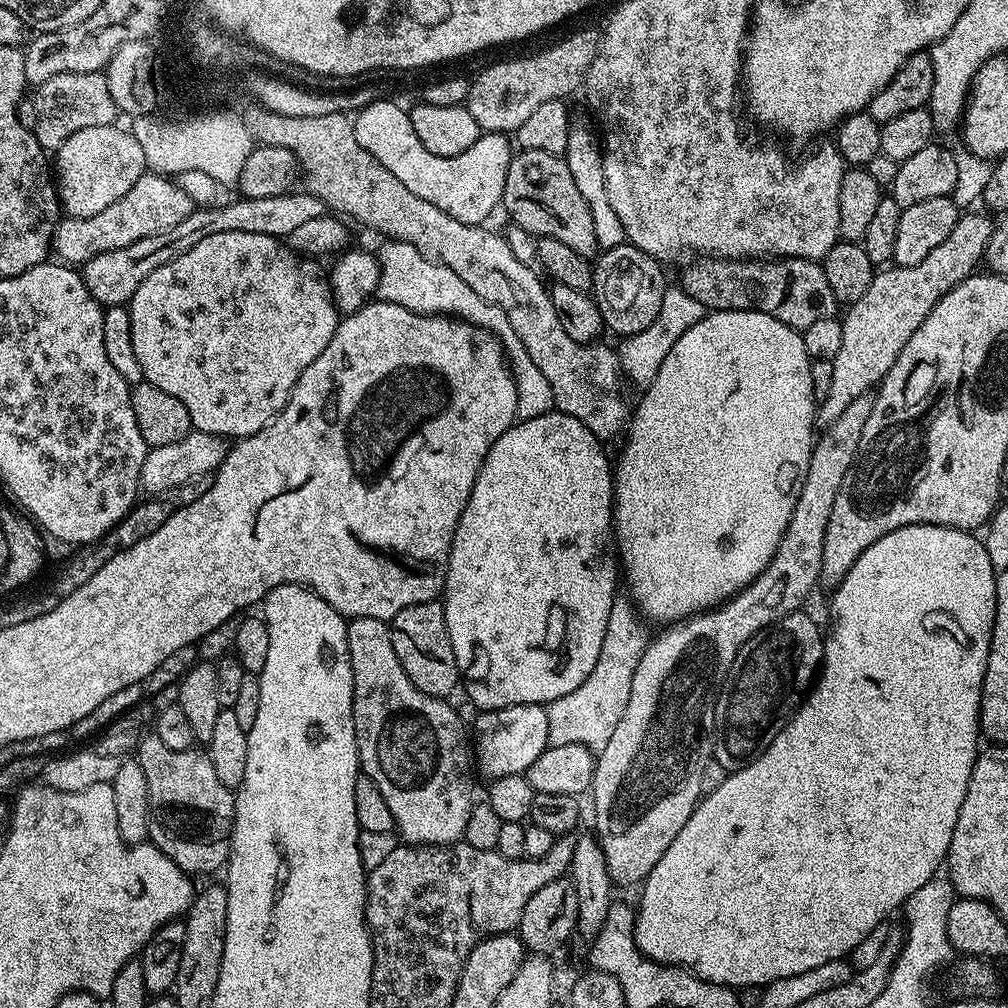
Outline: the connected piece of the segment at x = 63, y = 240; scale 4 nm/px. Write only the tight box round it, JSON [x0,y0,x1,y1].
[52,174,194,266]

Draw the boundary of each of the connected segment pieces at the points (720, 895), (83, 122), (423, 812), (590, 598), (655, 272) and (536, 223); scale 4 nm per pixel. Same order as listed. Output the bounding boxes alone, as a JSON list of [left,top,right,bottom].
[[635,524,997,990],[35,71,118,150],[347,618,474,844],[442,410,622,709],[590,242,666,338],[502,150,597,257]]

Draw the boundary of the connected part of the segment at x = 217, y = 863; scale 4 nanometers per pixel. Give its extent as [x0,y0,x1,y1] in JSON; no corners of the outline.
[134,734,236,872]

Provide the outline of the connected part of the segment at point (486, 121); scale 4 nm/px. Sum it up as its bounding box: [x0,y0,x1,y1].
[466,28,601,134]

